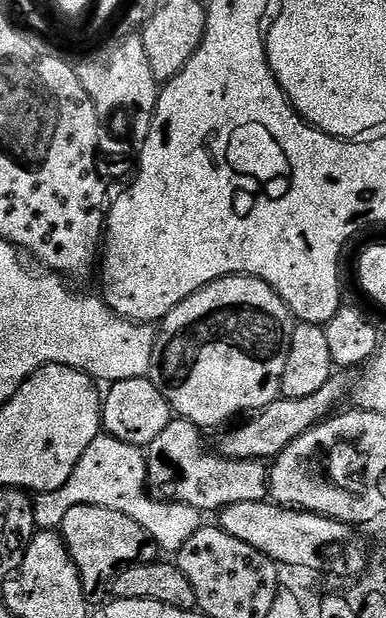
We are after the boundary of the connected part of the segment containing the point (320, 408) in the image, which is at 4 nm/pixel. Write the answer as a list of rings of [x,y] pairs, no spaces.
[[[336,374],[306,398],[284,399],[281,396],[251,415],[248,422],[230,431],[226,436],[225,453],[234,460],[272,460],[291,444],[300,434],[313,428],[329,417],[332,409],[344,396],[345,380]]]

